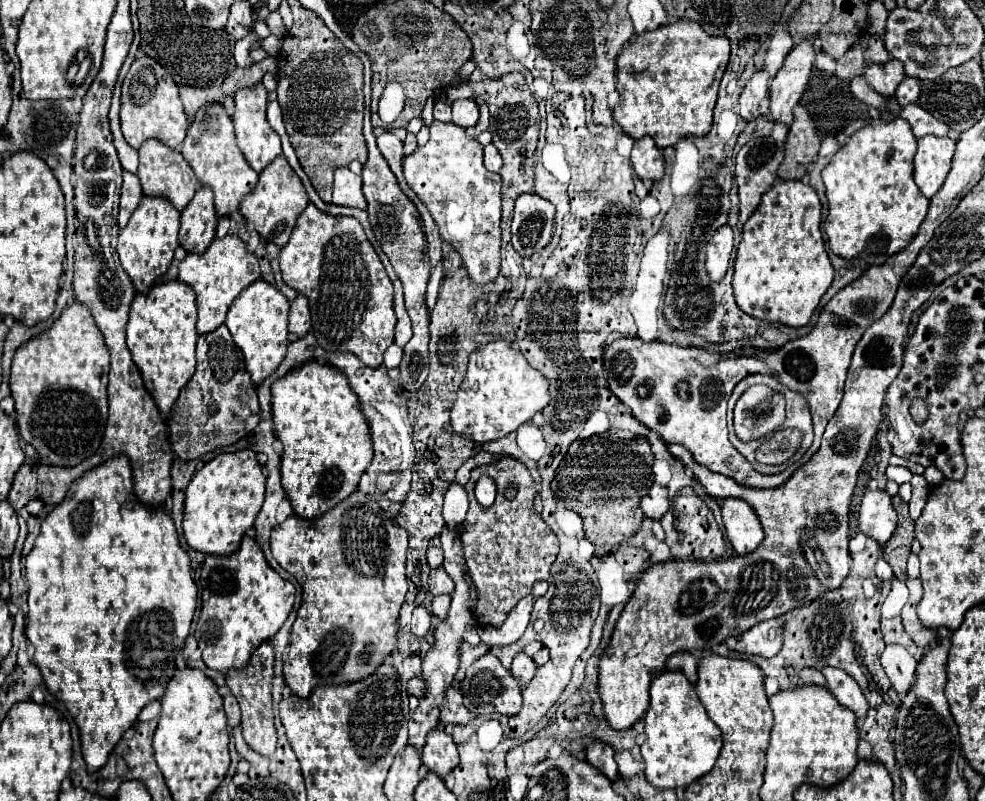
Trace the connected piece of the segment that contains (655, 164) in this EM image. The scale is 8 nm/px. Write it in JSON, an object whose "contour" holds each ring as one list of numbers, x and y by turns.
{"contour":[[645,135,643,139,637,139,633,143,631,163,633,163,633,169,637,171,639,179,643,179,643,181,659,181,663,177,663,169,665,169,663,153,649,135]]}

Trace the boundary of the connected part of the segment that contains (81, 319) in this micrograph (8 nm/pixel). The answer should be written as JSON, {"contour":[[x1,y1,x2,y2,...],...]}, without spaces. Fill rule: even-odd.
{"contour":[[73,301,61,317,37,339,23,343,11,363,11,395,15,399,17,429,33,445,39,463,75,467,91,457,107,425,109,351,91,311]]}

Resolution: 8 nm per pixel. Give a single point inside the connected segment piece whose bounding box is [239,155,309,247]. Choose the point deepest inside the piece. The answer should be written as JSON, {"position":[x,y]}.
{"position":[273,207]}

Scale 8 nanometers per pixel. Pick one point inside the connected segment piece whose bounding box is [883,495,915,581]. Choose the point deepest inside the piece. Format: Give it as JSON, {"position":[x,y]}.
{"position":[898,548]}

